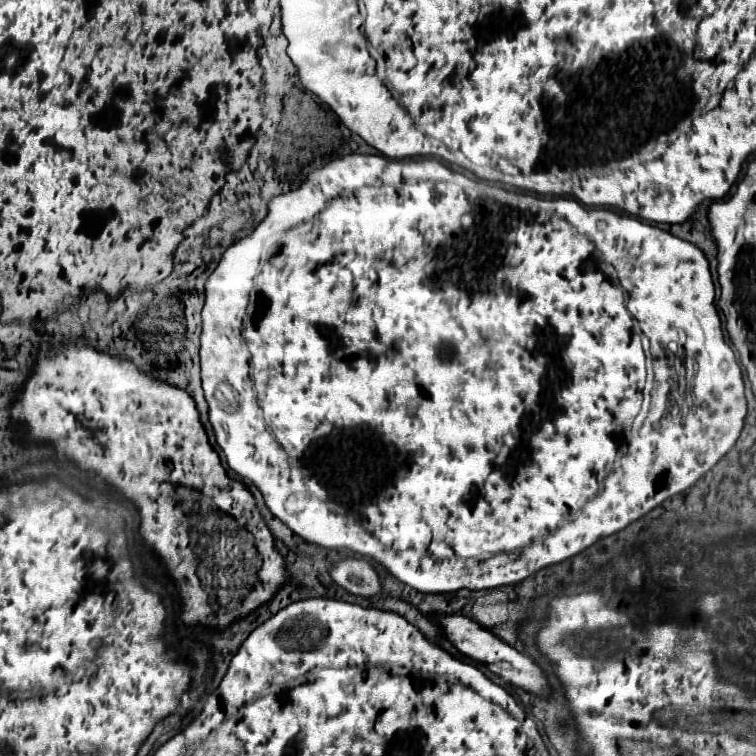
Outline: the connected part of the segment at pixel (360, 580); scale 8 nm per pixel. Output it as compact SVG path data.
M344 559L332 565L332 579L348 593L358 597L380 595L382 583L376 569L366 559Z

